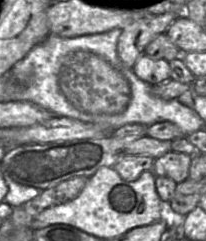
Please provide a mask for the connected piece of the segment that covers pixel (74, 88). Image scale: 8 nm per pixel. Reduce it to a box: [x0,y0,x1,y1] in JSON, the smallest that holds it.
[58,51,131,114]

